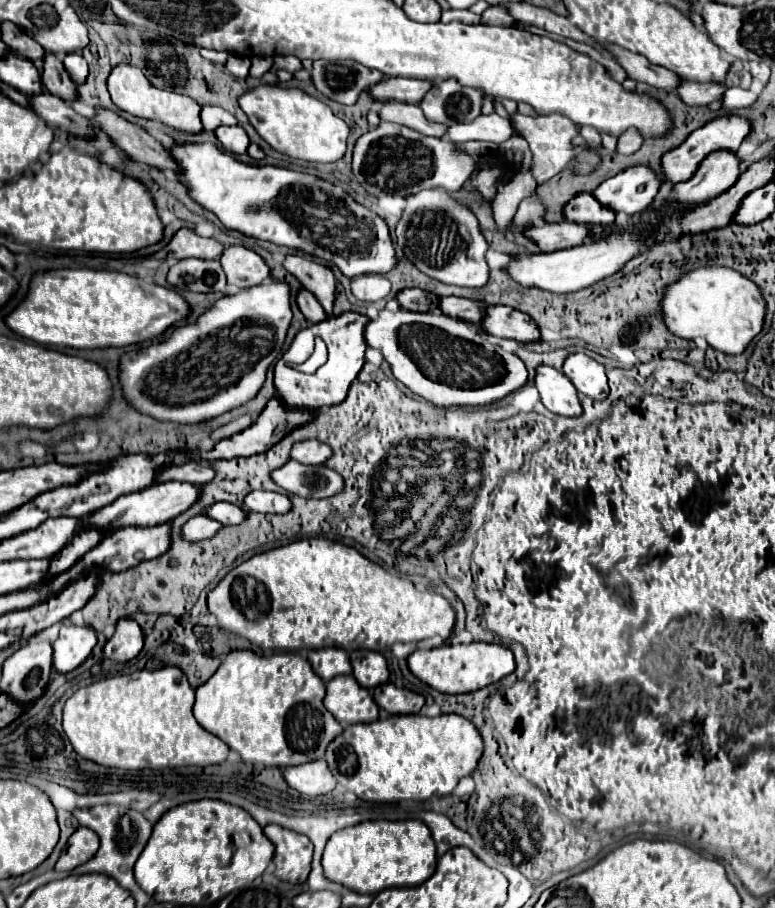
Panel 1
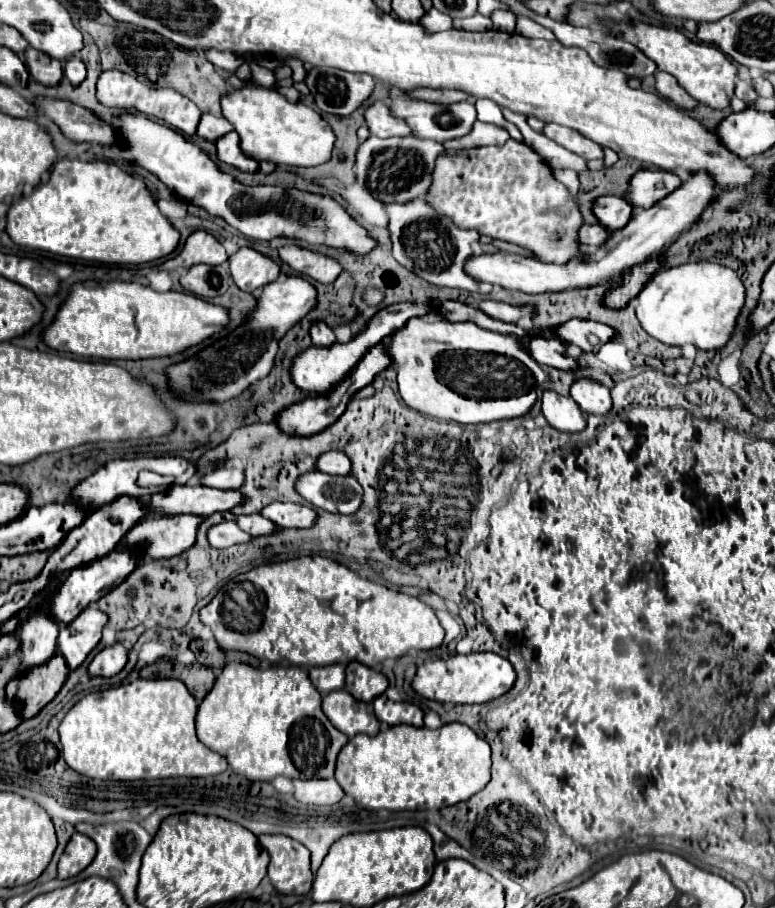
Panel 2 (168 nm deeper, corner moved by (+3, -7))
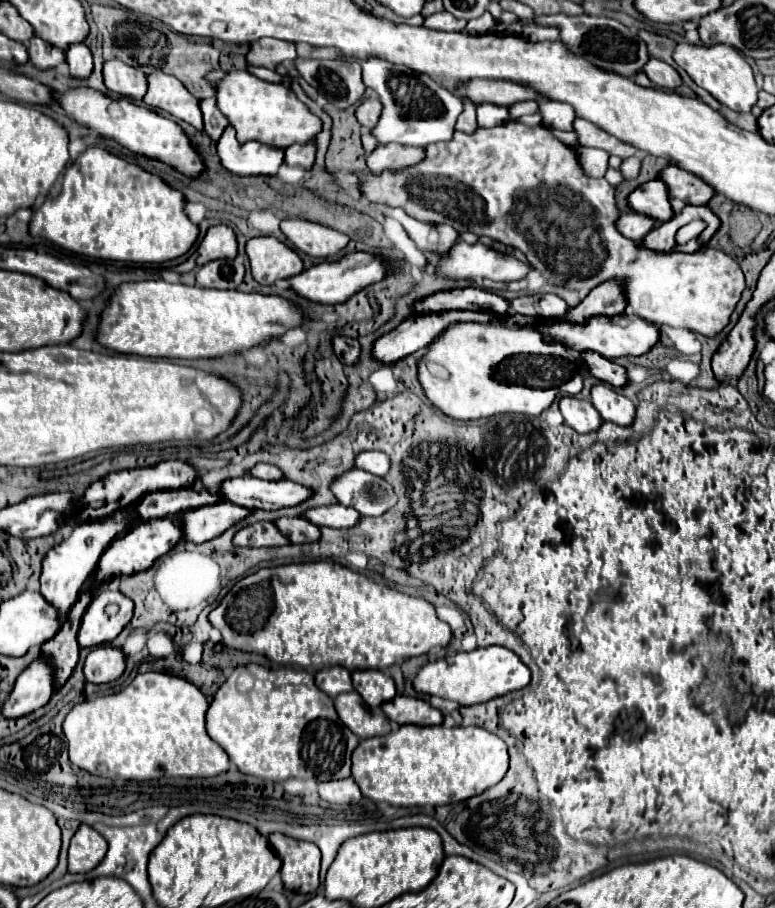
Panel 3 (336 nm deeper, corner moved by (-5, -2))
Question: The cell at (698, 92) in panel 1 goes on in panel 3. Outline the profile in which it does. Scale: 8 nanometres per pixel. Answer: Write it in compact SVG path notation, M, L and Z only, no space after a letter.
M650 58L648 60L648 64L644 66L644 72L660 88L674 90L674 88L678 88L682 84L682 78L676 72L676 68L672 68L670 64L666 64L662 60L656 60L656 58Z

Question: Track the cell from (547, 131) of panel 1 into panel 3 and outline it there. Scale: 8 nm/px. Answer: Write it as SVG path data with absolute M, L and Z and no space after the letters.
M578 118L578 120L574 122L574 130L576 130L576 134L578 134L580 146L600 148L600 150L606 150L608 154L620 156L622 160L624 160L624 158L630 158L630 156L634 156L634 154L642 154L640 150L632 148L630 144L624 144L622 140L616 140L616 136L606 134L602 128L598 128L596 124L592 124L590 120Z

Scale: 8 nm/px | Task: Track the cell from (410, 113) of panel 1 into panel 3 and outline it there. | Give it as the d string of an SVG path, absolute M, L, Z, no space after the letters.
M368 98L356 108L356 118L364 128L374 128L378 118L380 118L380 110L382 110L380 100L378 98Z

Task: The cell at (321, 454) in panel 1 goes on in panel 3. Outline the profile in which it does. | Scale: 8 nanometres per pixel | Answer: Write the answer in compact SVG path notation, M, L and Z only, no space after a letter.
M360 452L356 456L356 468L368 470L376 476L386 476L390 472L390 466L392 462L384 452Z

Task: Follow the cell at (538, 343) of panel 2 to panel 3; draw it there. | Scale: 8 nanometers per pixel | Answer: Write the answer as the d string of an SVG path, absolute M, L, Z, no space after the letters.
M584 352L582 354L584 362L588 364L588 368L592 370L592 374L596 378L600 378L602 382L614 386L614 388L622 388L628 384L628 374L626 368L622 368L620 364L596 354L596 352Z

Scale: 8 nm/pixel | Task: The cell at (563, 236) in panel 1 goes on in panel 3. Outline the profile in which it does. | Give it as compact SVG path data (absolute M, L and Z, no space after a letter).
M629 211L628 214L622 214L620 220L618 220L618 230L624 232L626 238L632 238L632 240L642 240L652 228L654 228L656 220L654 218L648 218L644 214L638 214L638 212Z

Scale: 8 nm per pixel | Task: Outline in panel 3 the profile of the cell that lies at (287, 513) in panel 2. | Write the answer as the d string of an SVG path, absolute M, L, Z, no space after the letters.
M336 504L336 506L322 506L312 508L306 512L306 518L316 526L328 526L328 528L354 528L360 522L360 512L354 508Z

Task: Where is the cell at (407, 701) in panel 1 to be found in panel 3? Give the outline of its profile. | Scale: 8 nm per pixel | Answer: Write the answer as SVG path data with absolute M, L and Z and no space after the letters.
M396 696L382 704L382 712L388 716L388 720L404 726L404 724L416 724L416 726L438 726L444 720L444 714L436 708L432 708L428 702L410 698L410 696Z

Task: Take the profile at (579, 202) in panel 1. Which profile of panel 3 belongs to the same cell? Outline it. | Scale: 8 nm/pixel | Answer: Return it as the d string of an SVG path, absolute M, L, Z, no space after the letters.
M650 180L650 182L638 186L630 194L628 200L630 200L630 208L634 212L646 214L654 220L666 222L674 216L670 196L668 196L668 186L662 180Z

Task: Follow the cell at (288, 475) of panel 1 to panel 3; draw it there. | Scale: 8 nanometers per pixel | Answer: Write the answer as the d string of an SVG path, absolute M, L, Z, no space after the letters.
M358 468L336 478L332 492L340 504L358 510L362 516L382 516L398 504L394 488L384 478Z

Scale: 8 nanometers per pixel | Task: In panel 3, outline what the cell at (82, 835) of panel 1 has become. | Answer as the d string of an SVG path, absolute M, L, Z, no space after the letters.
M82 824L70 840L68 872L86 874L106 856L106 840L88 824Z

